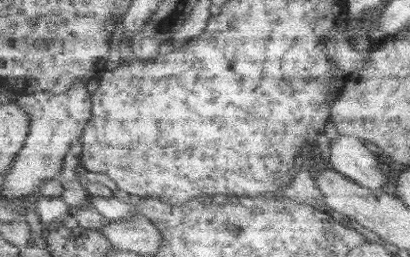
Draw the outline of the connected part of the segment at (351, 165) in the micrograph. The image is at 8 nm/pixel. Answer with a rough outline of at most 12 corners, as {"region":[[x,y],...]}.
{"region":[[361,138],[331,140],[331,167],[384,190],[382,162]]}

